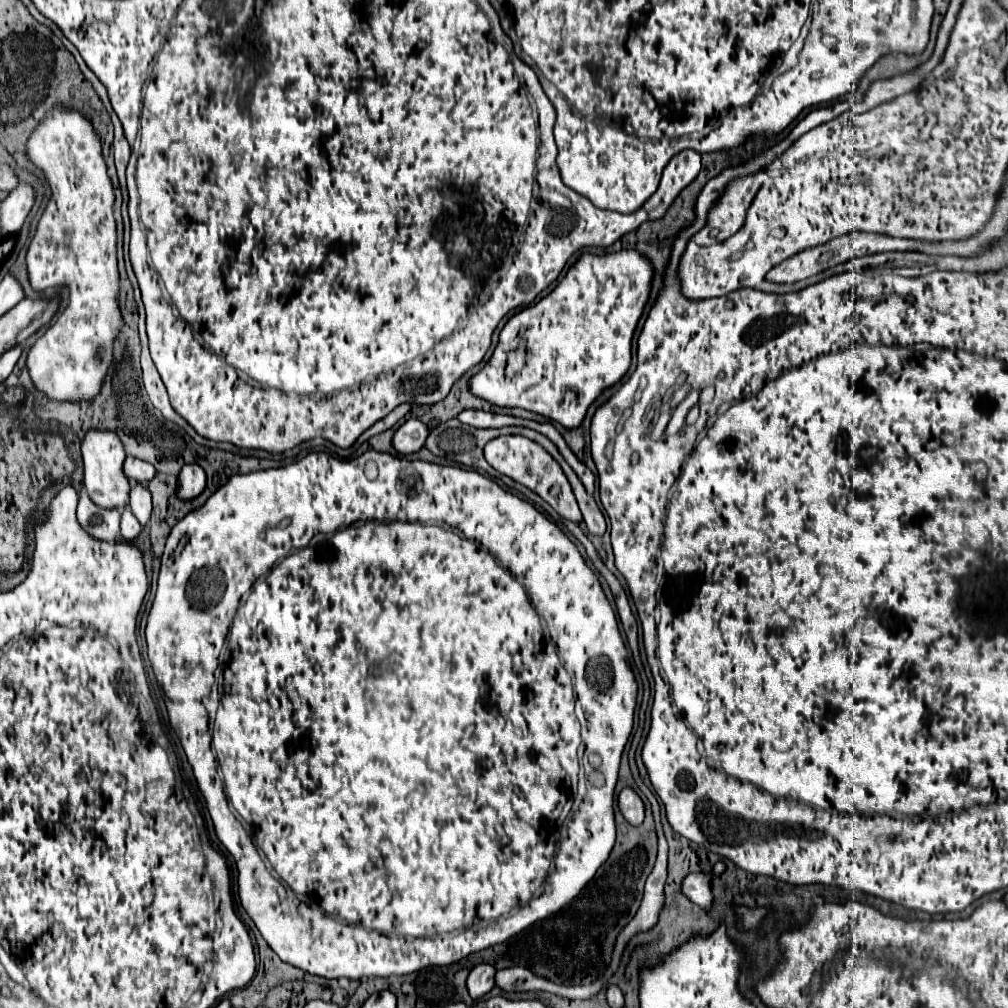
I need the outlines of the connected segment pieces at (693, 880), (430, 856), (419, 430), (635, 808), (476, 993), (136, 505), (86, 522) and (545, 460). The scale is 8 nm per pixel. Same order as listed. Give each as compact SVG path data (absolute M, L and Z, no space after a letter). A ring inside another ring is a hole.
M722 861L717 862L712 869L712 873L690 873L684 883L682 883L682 891L684 895L690 897L690 901L694 901L696 905L700 905L704 911L710 913L712 909L712 901L714 901L714 895L712 895L712 879L716 875L722 875L726 866Z
M311 451L311 452L310 452L310 453L308 453L308 455L306 455L306 457L304 457L304 459L300 459L300 461L295 461L295 462L294 462L294 463L290 463L290 465L286 465L286 467L278 467L278 469L264 469L264 471L254 471L254 473L248 473L248 475L234 475L234 477L230 477L230 481L228 481L228 483L226 483L226 485L222 485L222 487L220 487L220 489L218 489L218 491L216 491L216 493L214 493L214 495L212 495L212 497L210 497L210 499L208 499L208 501L206 501L206 503L204 503L204 505L202 505L202 507L198 507L198 509L196 509L196 511L190 511L190 513L188 513L188 515L186 515L186 517L184 517L184 519L182 519L182 521L180 521L180 523L178 523L178 525L174 525L174 529L172 529L172 531L170 531L170 535L168 535L168 539L166 539L166 547L164 547L164 555L162 555L162 567L160 567L160 575L158 575L158 589L156 589L156 597L154 597L154 603L152 603L152 609L150 609L150 615L148 615L148 625L146 625L146 643L148 643L148 659L150 659L150 663L152 663L152 669L154 669L154 675L156 675L156 681L158 681L158 683L160 683L160 687L162 687L162 689L164 689L164 695L166 695L166 709L168 709L168 719L170 719L170 725L172 725L172 729L174 729L174 731L176 731L176 735L178 735L178 737L180 737L180 743L182 743L182 749L184 749L184 753L186 753L186 757L188 757L188 763L190 763L190 767L192 767L192 771L194 771L194 777L196 777L196 783L198 783L198 789L200 789L200 793L202 793L202 795L204 795L204 799L206 799L206 807L208 807L208 813L210 813L210 817L212 817L212 823L214 823L214 831L216 831L216 837L218 837L218 839L220 839L220 843L222 843L222 845L224 845L224 847L226 847L226 849L228 849L228 853L230 853L230 855L232 855L232 857L234 857L234 861L236 861L236 869L238 869L238 895L240 895L240 903L242 903L242 907L244 907L244 909L246 909L246 913L248 913L248 915L250 915L250 919L252 919L252 921L254 921L254 925L256 925L256 927L258 927L258 931L260 931L260 933L262 933L262 937L264 937L264 939L266 939L266 943L268 943L268 945L270 945L270 949L272 949L272 951L274 951L274 953L276 953L276 955L278 955L278 957L280 957L280 959L282 959L282 961L286 961L286 963L290 963L290 965L294 965L294 967L298 967L298 969L302 969L302 971L308 971L308 973L312 973L312 975L318 975L318 977L326 977L326 979L340 979L340 977L346 977L346 979L362 979L362 977L390 977L390 975L406 975L406 973L414 973L414 971L418 971L418 969L424 969L424 967L430 967L430 965L450 965L450 963L456 963L456 961L460 961L460 959L462 959L462 957L466 957L466 955L470 955L470 953L474 953L474 951L480 951L480 949L486 949L486 947L490 947L490 945L498 945L498 943L502 943L502 941L506 941L506 939L510 939L510 937L512 937L512 935L516 935L516 933L520 933L520 931L522 931L522 929L526 929L526 927L528 927L528 925L532 925L532 923L536 923L536 921L540 921L540 919L544 919L544 917L546 917L546 915L552 915L552 913L556 913L556 911L558 911L558 909L562 909L562 907L564 907L564 905L568 905L568 903L570 903L570 901L572 901L572 899L574 899L574 897L576 897L576 895L578 895L578 893L580 893L580 891L582 891L582 889L584 889L584 885L586 885L586 883L588 883L588 881L590 881L590 879L592 879L592 877L594 877L594 873L596 873L596 871L598 871L598 867L600 867L600 865L602 865L602 863L604 863L604 861L606 861L606 857L608 857L608 855L610 855L610 851L612 851L612 847L614 847L614 841L616 841L616 825L614 825L614 785L616 785L616 779L618 779L618 767L620 767L620 759L622 759L622 751L624 751L624 745L626 745L626 741L628 741L628 737L630 737L630 731L632 731L632 723L634 723L634 707L636 707L636 695L638 695L638 685L636 685L636 679L634 679L634 675L632 675L632 671L630 671L630 665L628 665L628 659L626 659L626 647L624 647L624 641L622 641L622 637L620 637L620 629L618 629L618 623L616 623L616 619L614 619L614 611L612 611L612 607L610 607L610 603L608 603L608 599L606 599L606 597L604 597L604 591L602 591L602 587L600 587L600 585L598 585L598 581L596 581L596 579L598 579L598 577L596 577L596 575L594 575L594 571L592 571L592 569L590 569L590 567L588 567L588 565L586 565L586 563L584 563L584 559L582 559L582 555L580 555L580 551L578 551L578 549L576 549L576 545L574 545L574 543L572 543L572 541L570 541L570 539L568 539L568 537L566 537L566 535L564 535L564 533L562 533L562 531L560 531L560 529L558 529L558 527L556 527L556 525L554 525L554 523L550 523L550 521L548 521L548 519L546 519L546 517L544 517L544 515L542 515L542 513L538 513L538 511L536 511L536 509L534 509L534 507L532 507L532 505L530 505L530 503L526 503L526 501L522 501L522 499L520 499L520 497L516 497L516 495L512 495L512 493L506 493L506 491L504 491L504 489L502 489L502 487L498 487L498 485L496 485L496 483L494 483L494 481L492 481L492 479L488 479L488 477L484 477L484 475L480 475L480 473L478 473L478 471L470 471L470 469L460 469L460 467L448 467L448 465L436 465L436 463L426 463L426 461L408 461L408 459L398 459L398 457L394 457L394 455L388 455L388 453L380 453L380 451L366 451L366 453L364 453L364 455L360 455L360 457L356 457L356 459L348 459L348 461L340 461L340 459L334 459L334 457L332 457L332 455L328 455L328 453L324 453L324 451ZM366 461L374 461L374 463L376 463L376 465L378 465L378 477L376 477L376 479L368 479L368 477L366 477L366 475L364 475L364 465L366 465ZM266 573L268 573L268 575L270 575L270 577L266 577L266 580L265 580L265 581L263 581L263 582L262 582L262 583L258 583L258 584L255 584L255 585L254 585L254 583L256 583L256 579L258 579L258 577L262 577L262 575L266 575ZM252 585L254 585L254 587L253 587L253 588L252 588L252 591L251 591L251 593L250 593L250 597L248 597L248 601L246 601L246 602L245 602L245 603L244 603L244 605L243 605L243 606L242 606L242 607L240 607L240 599L242 599L242 595L244 595L244 593L246 593L246 591L250 591L250 587L252 587ZM538 615L540 615L540 617L542 617L542 619L544 619L544 621L546 621L546 623L548 623L548 631L550 631L550 635L552 635L552 639L554 639L554 643L556 643L556 645L558 645L558 655L560 655L560 661L562 661L562 663L560 663L560 661L558 661L558 655L556 655L556 649L554 649L554 645L546 645L546 643L544 643L544 639L542 639L542 625L540 625L540 617L538 617ZM226 629L230 629L230 632L229 632L229 640L228 640L228 649L230 649L230 653L228 653L228 654L227 654L227 655L226 655L226 657L225 657L225 659L224 659L224 661L223 661L223 665L224 665L224 668L225 668L225 669L222 669L222 671L224 671L224 675L222 675L222 679L221 679L221 680L220 680L220 679L219 679L219 680L218 680L218 679L216 679L216 678L215 678L215 676L214 676L214 673L215 673L215 672L214 672L214 671L216 671L216 670L217 670L217 668L218 668L218 667L219 667L219 665L218 665L218 657L220 657L220 654L221 654L221 652L220 652L220 651L222 651L222 648L223 648L223 647L224 647L224 641L226 641ZM572 679L574 679L574 691L576 691L576 695L578 695L578 701L580 701L580 705L582 705L582 706L575 706L575 714L576 714L576 716L577 716L577 719L574 719L574 693L572 693ZM580 725L581 725L581 734L582 734L582 740L583 740L583 741L582 741L582 744L581 744L581 746L580 746L580 748L579 748L579 752L578 752L578 755L579 755L579 758L580 758L580 759L582 759L582 762L581 762L581 763L582 763L582 767L584 767L584 771L583 771L583 768L582 768L582 767L581 767L581 769L580 769L580 765L578 765L578 757L576 757L576 751L578 751L578 745L580 745ZM218 763L220 763L220 768L221 768L221 771L222 771L222 774L223 774L223 775L224 775L224 781L222 781L222 779L218 779L218 775L216 775L216 773L218 773L218 774L219 774L219 776L220 776L220 769L219 769L219 765L218 765ZM392 933L394 933L394 935L404 935L404 937L422 937L422 941L402 941L402 937L394 937L394 935L392 935Z
M408 419L394 433L392 447L400 455L410 455L410 453L416 453L416 451L420 451L424 447L426 437L428 437L428 427L418 419Z
M622 789L618 795L618 807L630 825L640 825L644 821L644 803L632 789Z
M476 965L470 971L466 987L472 999L480 999L484 993L488 993L494 987L494 973L496 969L492 965Z
M134 485L132 487L130 509L132 509L134 517L138 519L138 523L142 527L146 527L146 523L150 519L150 511L152 511L152 497L150 497L150 491L144 485Z
M82 491L76 509L78 525L90 533L90 537L100 541L120 541L120 511L118 509L102 509L90 501L90 497Z
M504 435L496 437L494 441L488 441L484 447L484 457L490 467L494 467L498 473L514 479L516 483L522 483L536 495L540 495L560 517L572 521L572 523L582 523L582 513L578 509L578 503L572 495L570 483L566 475L562 473L560 465L534 441L520 437L520 435Z

